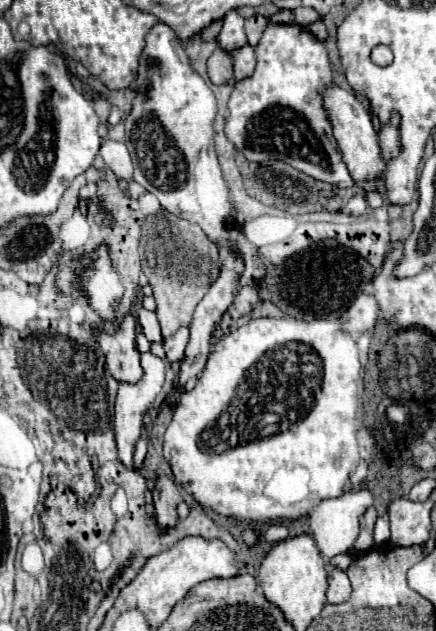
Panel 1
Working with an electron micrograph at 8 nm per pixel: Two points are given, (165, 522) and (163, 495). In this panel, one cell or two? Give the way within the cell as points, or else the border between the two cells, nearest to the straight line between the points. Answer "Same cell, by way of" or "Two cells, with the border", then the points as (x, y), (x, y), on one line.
Same cell, by way of (164, 509)

